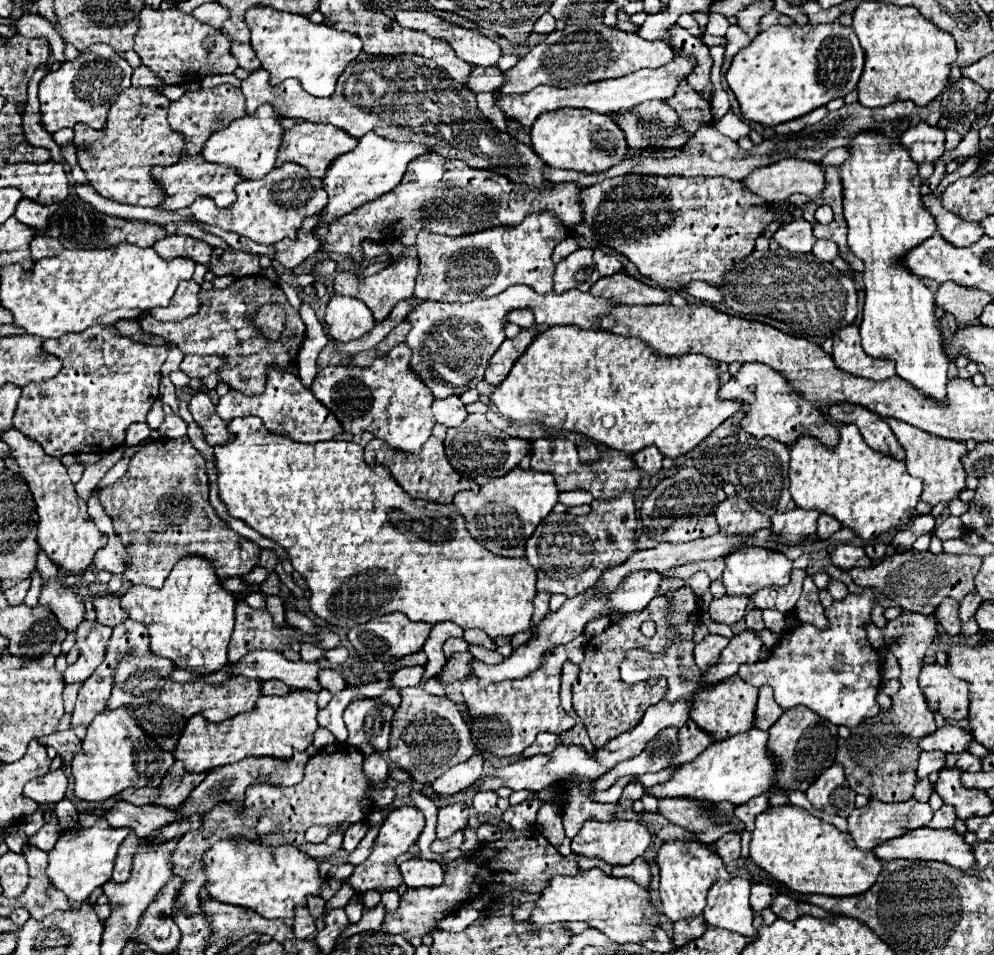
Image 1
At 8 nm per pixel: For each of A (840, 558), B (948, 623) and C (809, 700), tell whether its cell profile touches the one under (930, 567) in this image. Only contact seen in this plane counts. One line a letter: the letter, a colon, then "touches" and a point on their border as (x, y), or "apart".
A: touches (859, 566)
B: touches (945, 597)
C: touches (874, 591)

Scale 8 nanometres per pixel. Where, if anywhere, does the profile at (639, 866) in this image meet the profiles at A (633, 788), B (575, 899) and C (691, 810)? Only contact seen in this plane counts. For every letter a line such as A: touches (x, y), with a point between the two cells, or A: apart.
A: apart
B: touches (631, 878)
C: apart

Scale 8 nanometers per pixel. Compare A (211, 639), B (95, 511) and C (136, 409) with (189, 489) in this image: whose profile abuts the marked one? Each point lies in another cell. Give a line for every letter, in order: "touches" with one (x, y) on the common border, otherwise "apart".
A: touches (173, 566)
B: touches (105, 511)
C: apart

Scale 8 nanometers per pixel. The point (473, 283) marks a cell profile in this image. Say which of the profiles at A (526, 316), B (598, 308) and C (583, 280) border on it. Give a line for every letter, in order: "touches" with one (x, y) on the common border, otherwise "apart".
A: apart
B: touches (488, 297)
C: touches (553, 277)

